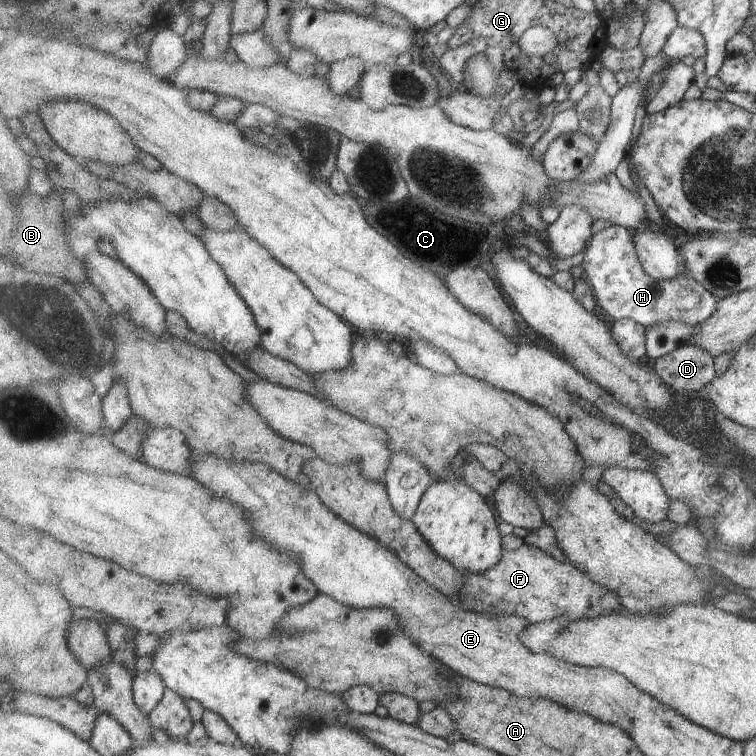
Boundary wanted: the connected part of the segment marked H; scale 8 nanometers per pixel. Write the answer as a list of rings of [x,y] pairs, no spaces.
[[[609,225],[596,232],[588,243],[579,265],[593,288],[598,305],[615,320],[633,319],[649,328],[657,322],[669,320],[681,320],[697,326],[716,312],[718,298],[697,280],[682,275],[673,280],[653,278],[637,254],[635,233],[628,228]]]

